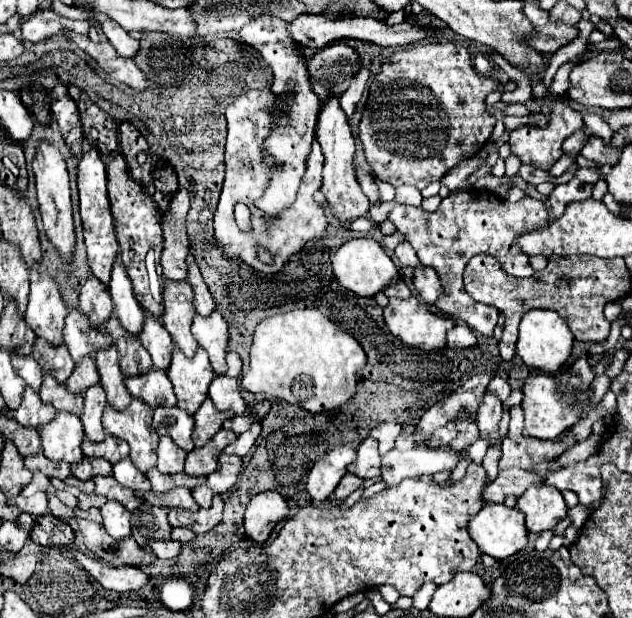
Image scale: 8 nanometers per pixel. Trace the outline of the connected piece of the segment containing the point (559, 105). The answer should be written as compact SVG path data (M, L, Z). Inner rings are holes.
M554 97L550 101L550 121L546 127L530 127L530 125L522 125L522 127L516 127L512 133L510 133L510 147L512 147L512 153L516 153L524 163L530 163L538 169L550 169L558 159L560 159L560 153L562 153L562 141L566 137L570 137L572 133L576 131L584 131L586 125L582 121L582 113L574 111L566 99L562 97Z

